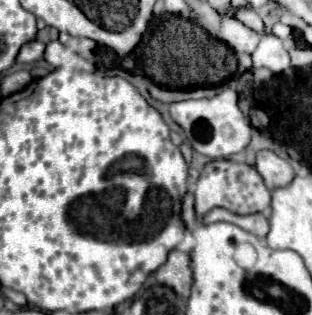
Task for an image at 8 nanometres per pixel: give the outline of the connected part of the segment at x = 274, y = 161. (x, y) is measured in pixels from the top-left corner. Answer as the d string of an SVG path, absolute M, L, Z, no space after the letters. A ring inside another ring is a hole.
M258 151L256 153L256 169L262 175L268 189L288 185L294 175L294 169L290 167L290 163L280 159L274 151Z

